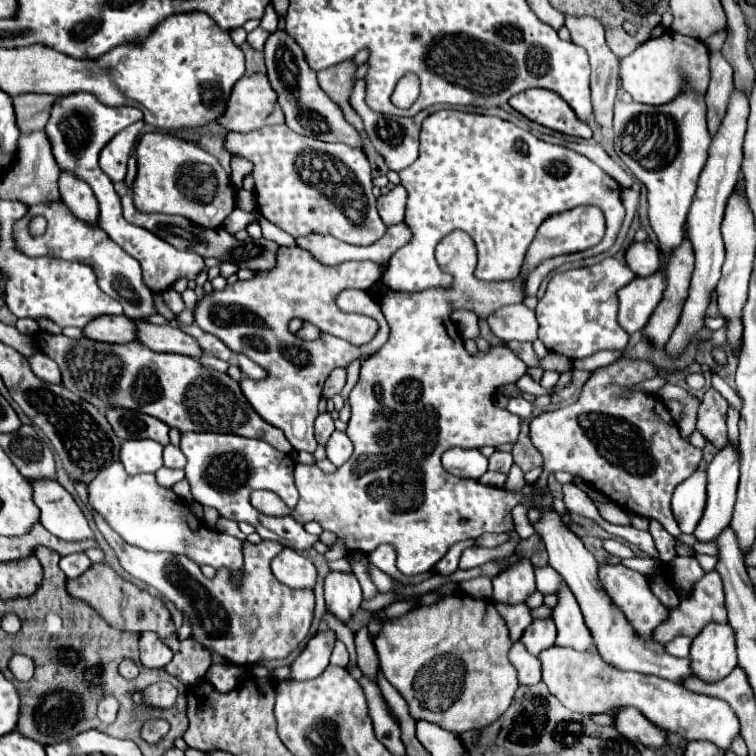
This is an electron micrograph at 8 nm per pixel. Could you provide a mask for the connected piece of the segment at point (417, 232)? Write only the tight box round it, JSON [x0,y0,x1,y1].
[382,109,626,297]

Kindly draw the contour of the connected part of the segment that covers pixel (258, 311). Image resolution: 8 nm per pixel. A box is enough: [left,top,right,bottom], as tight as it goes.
[194,247,382,451]

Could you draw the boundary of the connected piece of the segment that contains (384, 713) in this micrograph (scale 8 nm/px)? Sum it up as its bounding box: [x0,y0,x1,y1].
[360,675,404,755]

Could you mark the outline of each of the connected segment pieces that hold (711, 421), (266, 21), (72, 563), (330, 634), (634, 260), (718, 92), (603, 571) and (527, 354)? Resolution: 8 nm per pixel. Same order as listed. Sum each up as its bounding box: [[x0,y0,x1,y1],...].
[[696,389,728,449],[260,5,278,33],[60,553,92,579],[290,629,336,681],[626,241,660,277],[706,53,734,137],[600,565,668,639],[508,341,542,367]]

